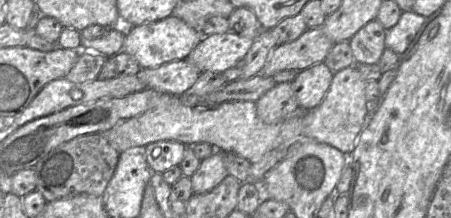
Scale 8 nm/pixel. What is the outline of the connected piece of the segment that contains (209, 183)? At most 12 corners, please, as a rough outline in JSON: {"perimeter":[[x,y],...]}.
{"perimeter":[[223,153],[201,160],[190,177],[193,193],[211,191],[228,175]]}

